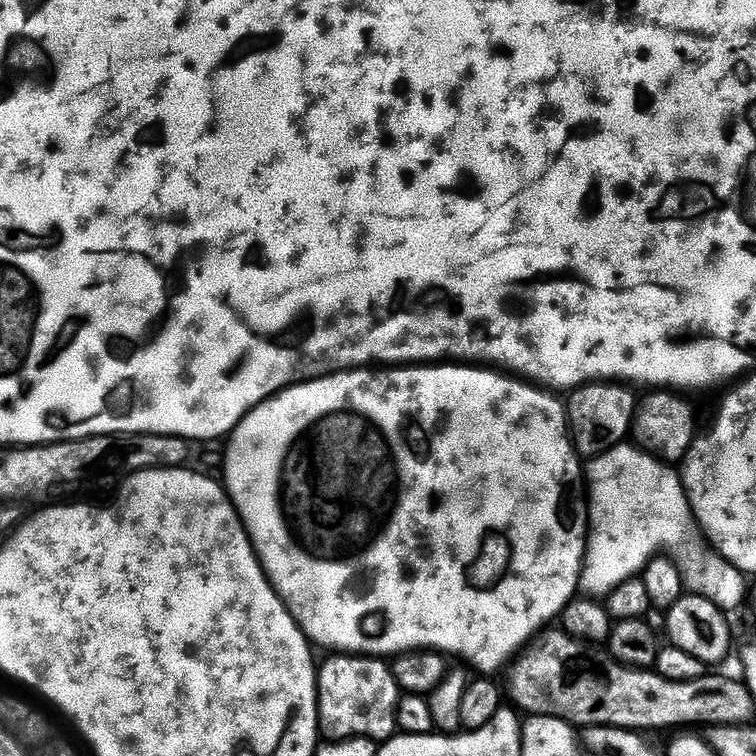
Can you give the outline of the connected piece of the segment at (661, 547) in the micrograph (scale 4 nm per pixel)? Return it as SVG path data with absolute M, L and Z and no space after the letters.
M632 442L623 444L615 444L613 448L607 448L605 452L601 452L599 456L593 456L586 464L586 503L588 506L588 549L584 552L584 568L580 571L580 587L579 591L588 598L607 598L618 586L622 586L628 580L637 579L648 567L648 563L657 559L661 554L671 559L672 563L680 570L680 576L684 579L685 585L690 586L691 591L698 596L705 596L710 602L714 602L726 614L732 614L735 608L744 608L746 597L749 595L750 584L744 580L745 573L739 568L735 568L727 558L721 556L711 544L708 543L700 526L696 522L696 515L692 512L692 507L688 501L688 496L684 493L684 482L679 471L676 472L671 463L665 462L650 452L645 452L643 448Z

